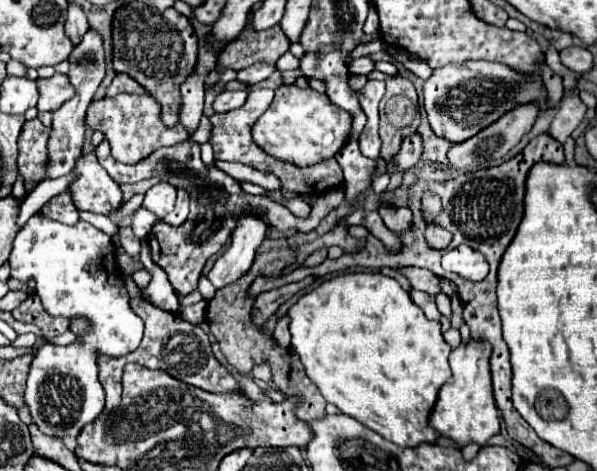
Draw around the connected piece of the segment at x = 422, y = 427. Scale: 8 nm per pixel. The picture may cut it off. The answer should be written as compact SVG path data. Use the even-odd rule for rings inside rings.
M342 273L336 275L324 283L320 283L316 289L312 289L310 293L302 295L286 313L290 317L290 333L292 333L292 349L300 355L300 361L306 369L306 375L312 379L312 383L320 389L322 397L336 405L342 413L354 417L356 421L364 423L366 427L370 427L372 431L380 433L382 437L386 437L388 441L400 445L400 447L416 447L420 443L434 443L438 433L434 429L430 429L426 425L428 415L436 403L438 397L438 389L442 387L442 383L446 383L450 379L450 367L448 367L448 355L450 355L450 345L444 341L442 331L440 331L440 323L438 321L430 321L424 317L424 313L418 309L418 305L414 305L414 301L410 299L410 295L400 287L400 283L392 277L384 277L382 273Z

